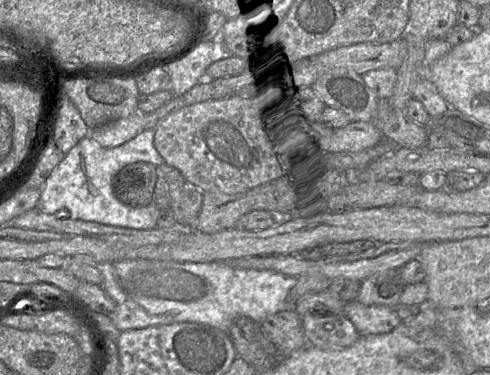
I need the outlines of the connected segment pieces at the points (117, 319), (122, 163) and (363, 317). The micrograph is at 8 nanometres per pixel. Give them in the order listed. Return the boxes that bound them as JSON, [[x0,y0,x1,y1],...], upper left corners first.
[[97,259,298,333],[38,129,171,230],[344,299,402,337]]

